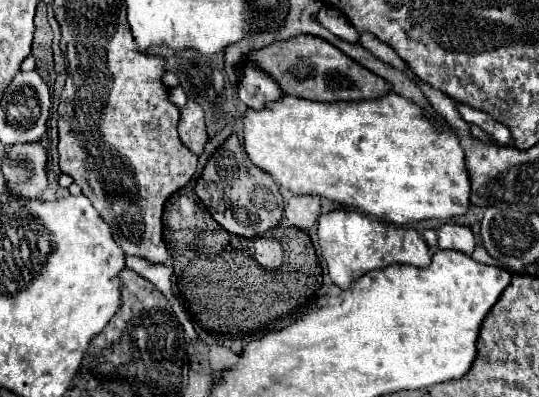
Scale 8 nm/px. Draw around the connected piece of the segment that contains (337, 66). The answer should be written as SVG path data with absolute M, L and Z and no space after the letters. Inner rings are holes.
M300 34L296 38L274 42L262 50L256 50L250 56L250 62L262 72L274 76L274 80L278 82L284 94L306 98L306 100L318 100L318 102L370 100L390 92L390 84L386 80L362 68L358 62L350 60L330 42L310 34Z

